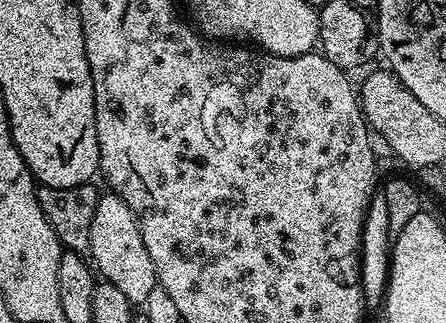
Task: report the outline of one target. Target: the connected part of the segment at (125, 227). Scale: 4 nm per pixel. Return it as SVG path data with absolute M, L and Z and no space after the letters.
M105 193L98 198L95 217L91 221L91 245L89 246L92 266L104 282L115 285L134 305L144 305L147 293L159 286L155 265L143 245L137 219L131 209L118 195Z

